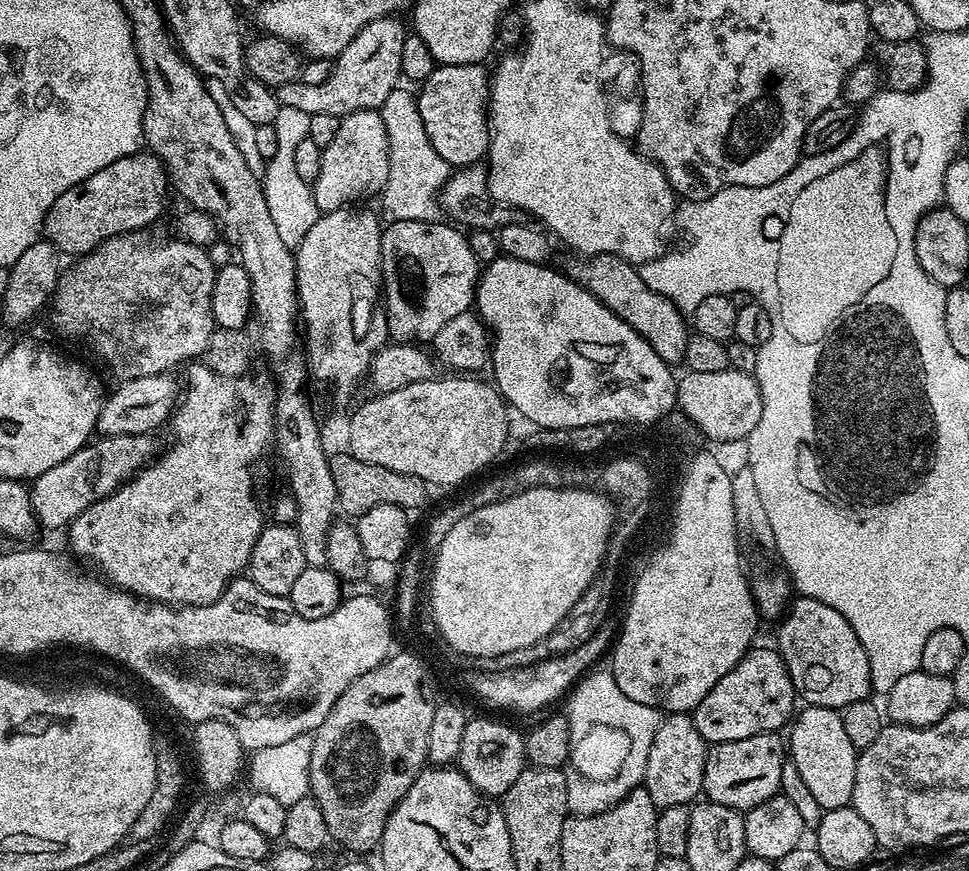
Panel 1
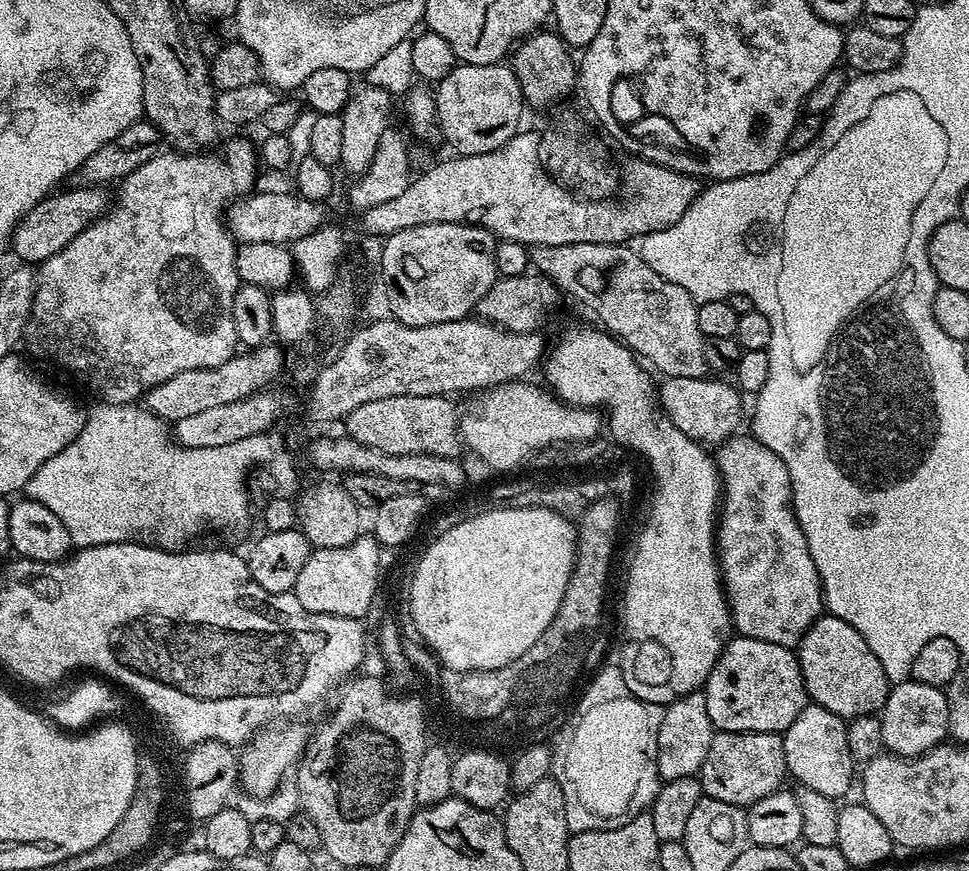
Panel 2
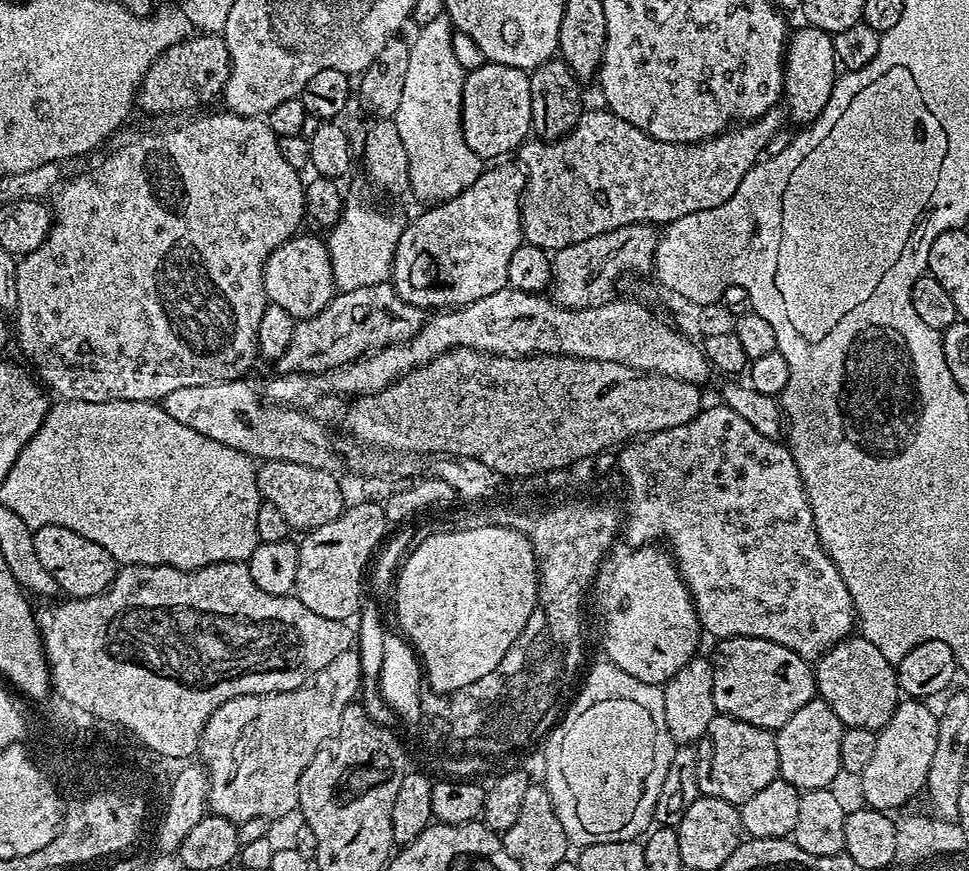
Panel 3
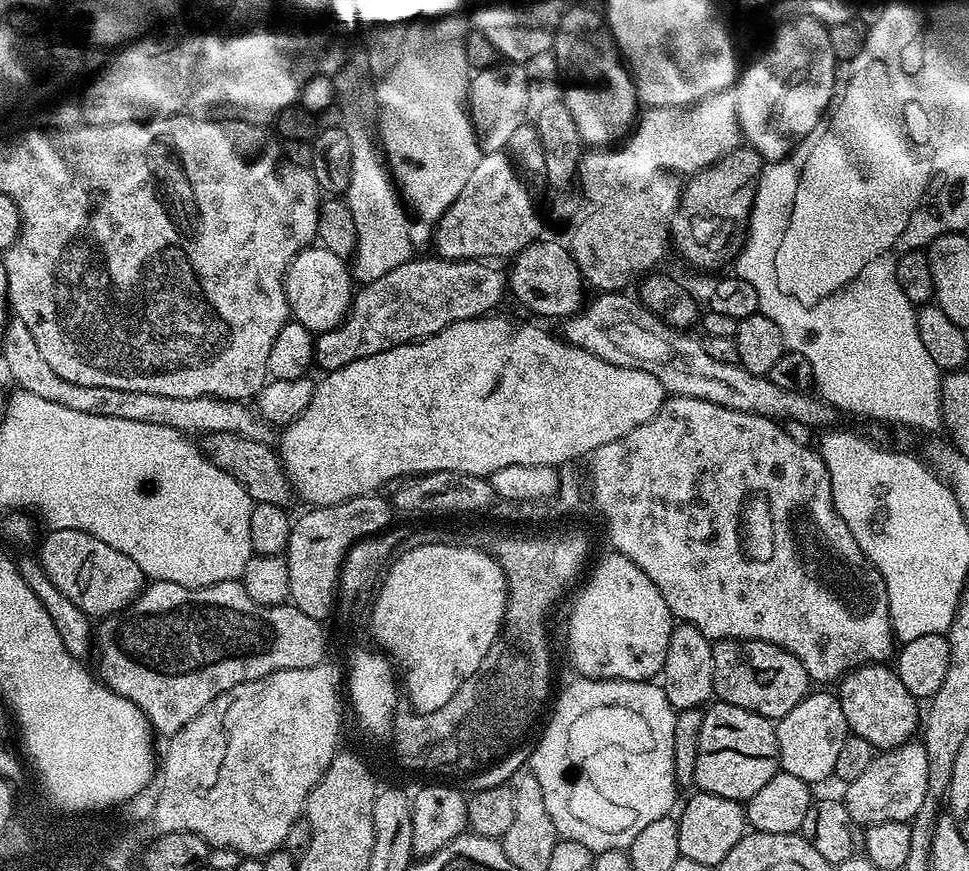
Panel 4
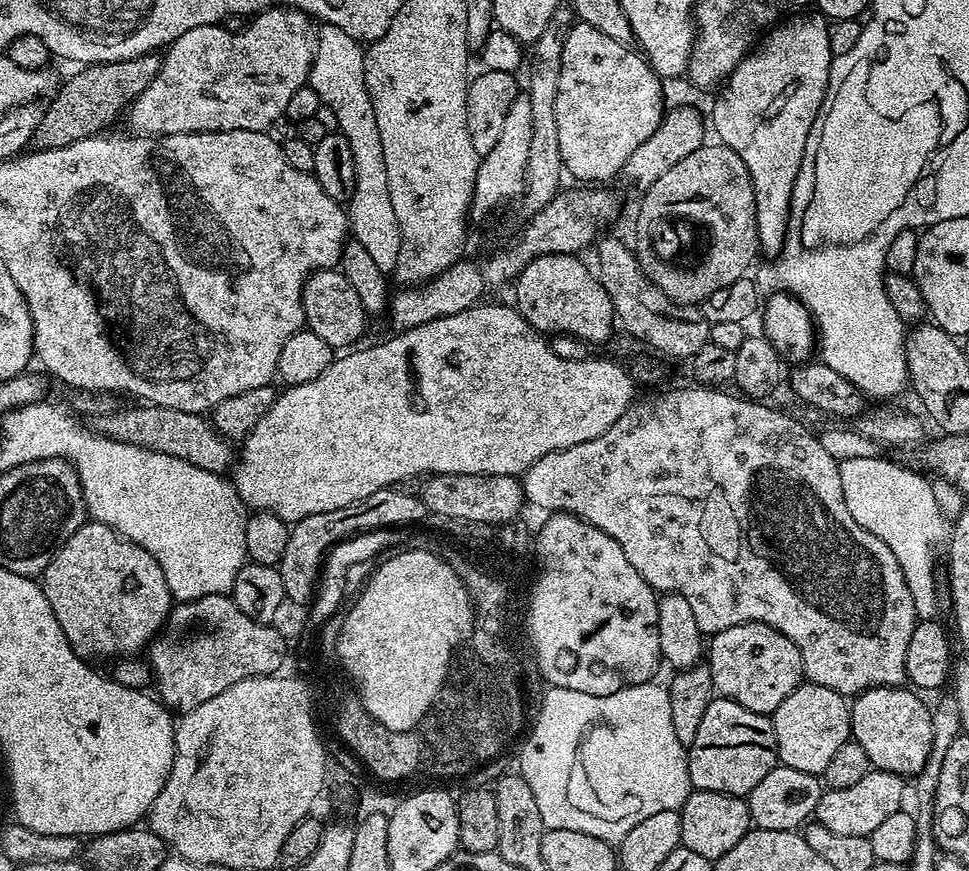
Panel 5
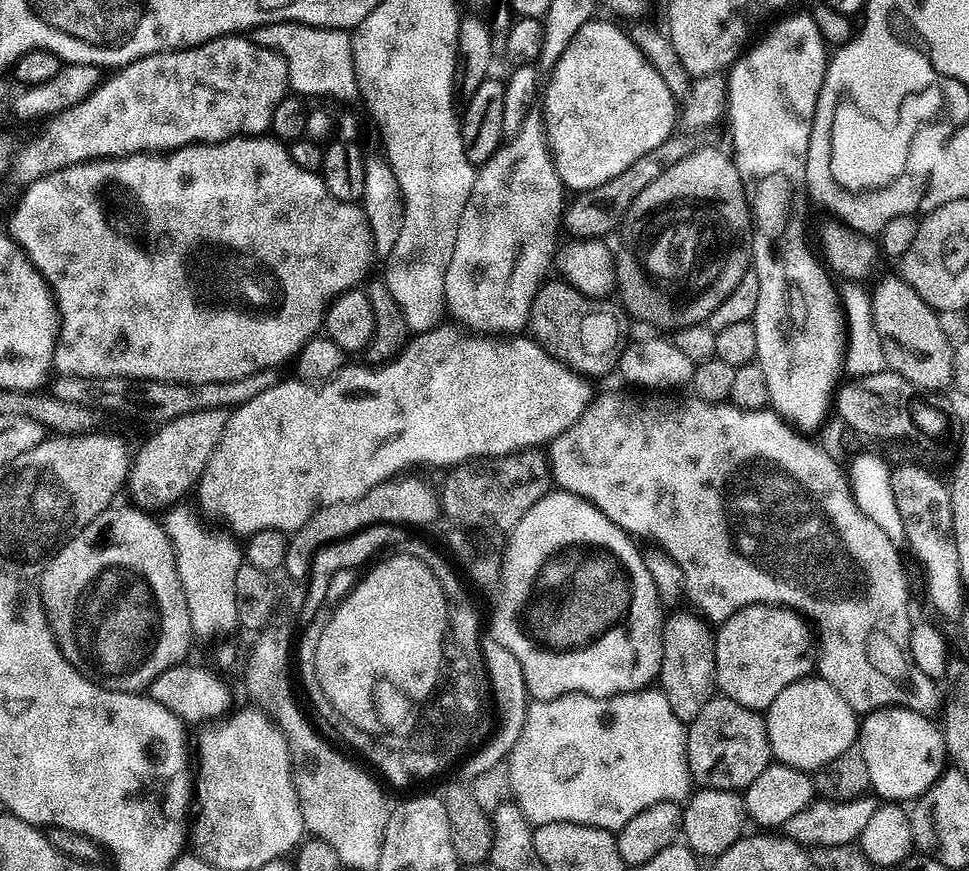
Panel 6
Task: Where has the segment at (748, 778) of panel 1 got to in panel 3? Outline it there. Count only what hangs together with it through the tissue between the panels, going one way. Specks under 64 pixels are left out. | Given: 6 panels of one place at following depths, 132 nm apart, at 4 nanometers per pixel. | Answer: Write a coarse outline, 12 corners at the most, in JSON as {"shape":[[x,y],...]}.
{"shape":[[718,714],[701,793],[737,806],[780,775],[775,735]]}

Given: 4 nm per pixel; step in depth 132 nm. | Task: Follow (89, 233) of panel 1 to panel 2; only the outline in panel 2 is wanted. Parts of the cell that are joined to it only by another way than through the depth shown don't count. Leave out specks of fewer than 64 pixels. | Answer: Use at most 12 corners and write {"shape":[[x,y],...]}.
{"shape":[[100,186],[49,194],[16,223],[11,251],[39,266],[110,207]]}

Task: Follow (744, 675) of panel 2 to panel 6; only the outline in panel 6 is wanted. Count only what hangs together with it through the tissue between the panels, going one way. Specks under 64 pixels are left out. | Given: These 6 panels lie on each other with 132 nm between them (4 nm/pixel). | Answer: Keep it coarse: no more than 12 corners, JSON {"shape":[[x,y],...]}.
{"shape":[[751,604],[714,635],[719,695],[766,710],[813,671],[809,621]]}

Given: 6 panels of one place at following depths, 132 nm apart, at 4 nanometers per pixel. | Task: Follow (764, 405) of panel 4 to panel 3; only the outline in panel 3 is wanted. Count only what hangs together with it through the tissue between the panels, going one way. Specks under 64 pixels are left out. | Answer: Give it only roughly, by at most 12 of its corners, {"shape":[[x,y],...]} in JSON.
{"shape":[[503,288],[273,404],[381,392],[446,354],[573,356],[704,386],[703,347],[644,304],[570,309]]}

